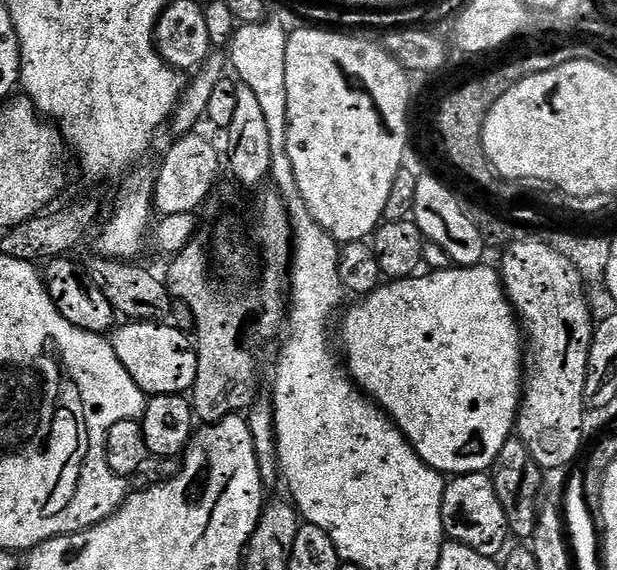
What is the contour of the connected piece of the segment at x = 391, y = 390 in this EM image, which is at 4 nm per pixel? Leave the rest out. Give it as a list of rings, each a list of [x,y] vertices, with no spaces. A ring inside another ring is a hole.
[[[449,265],[443,269],[432,269],[427,273],[429,275],[420,275],[421,273],[413,273],[403,279],[393,279],[385,282],[383,285],[369,290],[367,294],[360,299],[348,312],[344,315],[344,320],[340,323],[340,343],[344,346],[344,355],[342,351],[342,359],[346,364],[346,370],[353,383],[363,394],[367,395],[381,411],[385,411],[388,414],[389,419],[395,423],[396,427],[404,436],[408,439],[408,444],[416,450],[418,457],[422,457],[422,461],[426,465],[430,465],[438,472],[443,473],[445,476],[451,477],[453,475],[465,475],[471,471],[483,471],[487,472],[491,468],[492,462],[498,457],[498,453],[502,449],[502,445],[513,434],[516,425],[516,410],[519,407],[519,391],[522,386],[522,332],[520,324],[516,318],[516,312],[511,303],[508,301],[507,295],[504,294],[504,286],[500,282],[498,271],[495,266],[484,267],[485,265],[477,265],[475,267],[457,267],[455,265]]]

